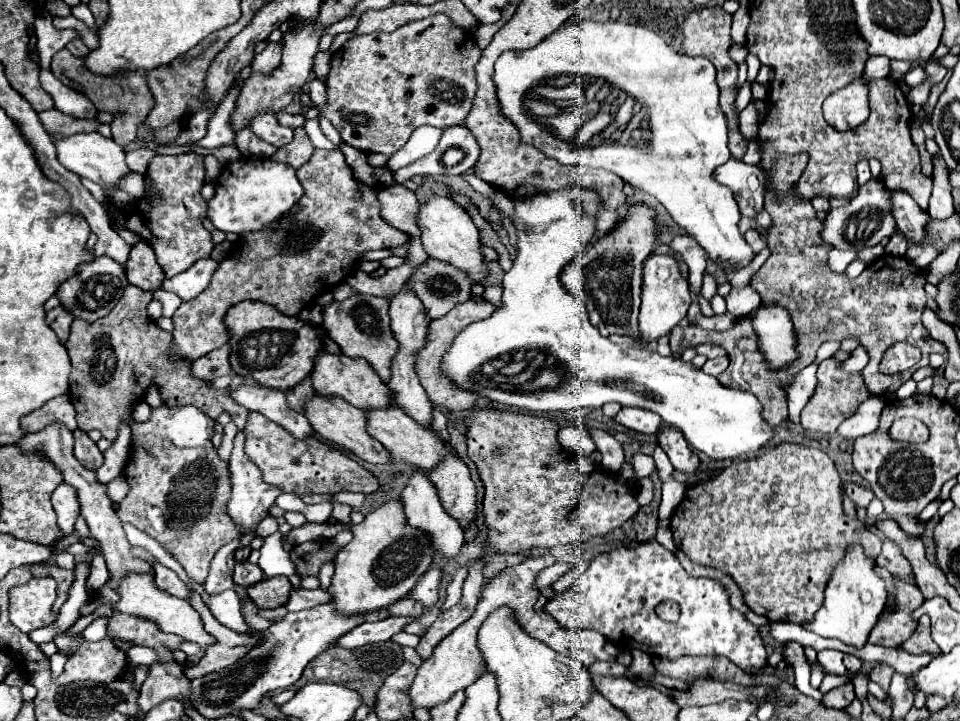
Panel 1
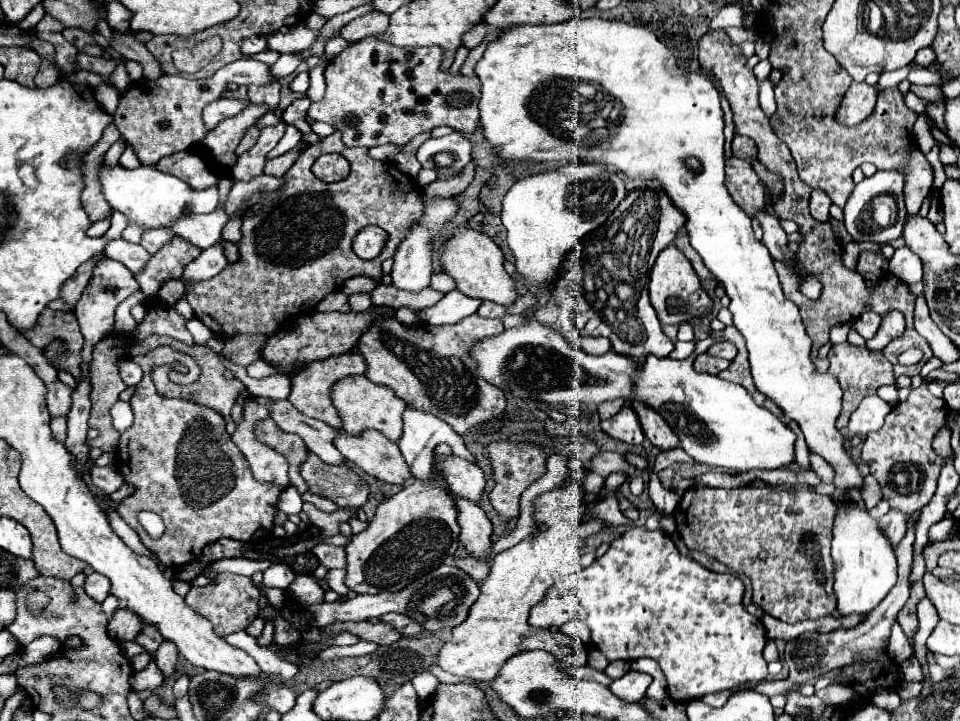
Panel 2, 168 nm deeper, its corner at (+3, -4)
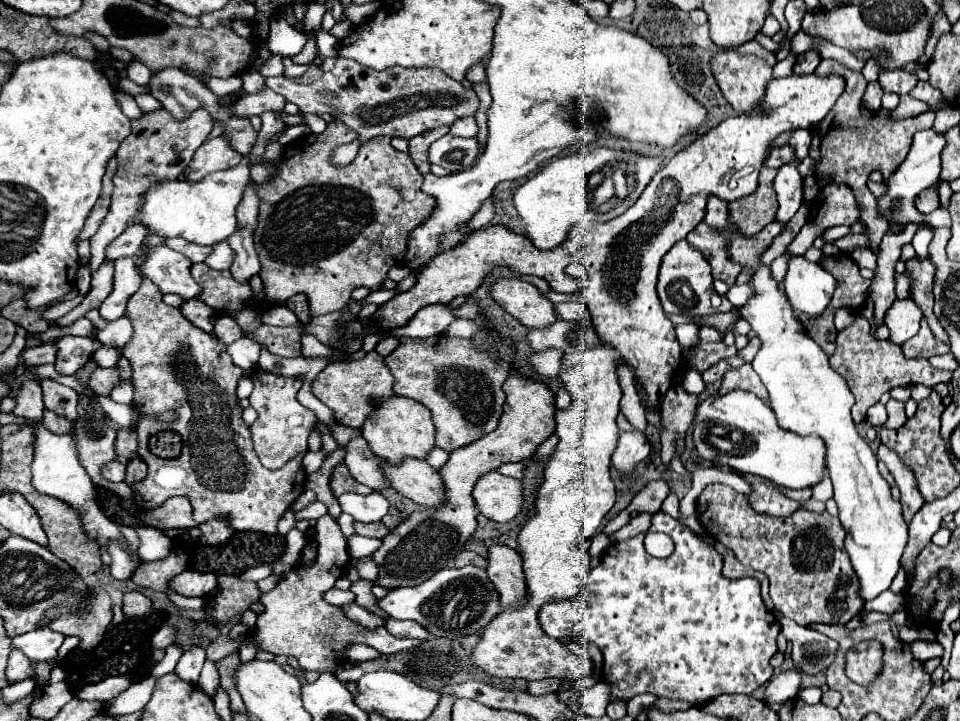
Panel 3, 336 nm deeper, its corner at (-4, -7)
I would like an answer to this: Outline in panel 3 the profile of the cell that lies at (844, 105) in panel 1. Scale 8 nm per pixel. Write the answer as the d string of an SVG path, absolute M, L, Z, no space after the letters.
M875 81L875 83L869 83L867 85L867 91L865 91L865 97L863 97L863 103L865 107L869 107L869 111L877 111L881 107L881 97L883 97L883 89L881 85Z

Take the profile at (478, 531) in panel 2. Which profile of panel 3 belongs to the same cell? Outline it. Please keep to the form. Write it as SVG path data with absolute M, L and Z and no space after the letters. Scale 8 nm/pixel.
M491 545L487 551L487 575L501 595L501 607L511 607L523 599L521 557L507 545Z

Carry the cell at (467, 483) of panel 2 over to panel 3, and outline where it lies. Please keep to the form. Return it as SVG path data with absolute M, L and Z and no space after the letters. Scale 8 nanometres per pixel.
M497 471L485 473L475 483L473 499L487 519L511 521L521 509L521 481Z

